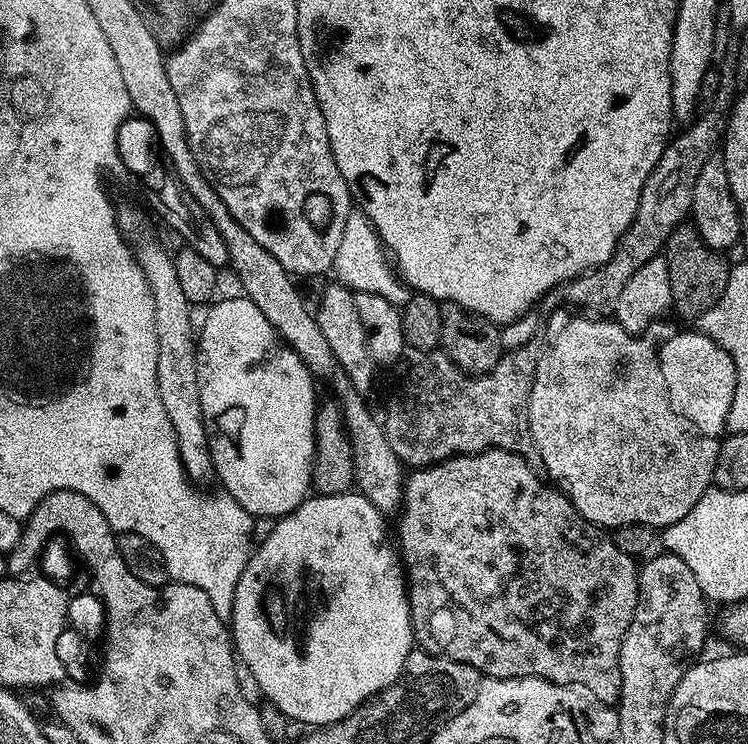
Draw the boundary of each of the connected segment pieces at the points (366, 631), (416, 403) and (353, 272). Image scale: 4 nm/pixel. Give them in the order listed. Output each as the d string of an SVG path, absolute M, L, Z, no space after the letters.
M349 490L342 494L309 495L289 516L281 516L268 532L264 541L255 545L246 566L242 570L242 578L238 578L238 586L234 590L234 610L230 621L230 635L235 655L239 663L248 667L254 683L260 687L261 697L273 704L288 717L289 721L304 726L323 726L333 724L346 718L359 704L364 704L382 690L386 690L398 679L404 669L408 653L413 651L412 611L408 605L406 577L402 561L397 549L388 541L390 528L384 525L385 513L377 510L359 491Z
M522 346L505 351L500 361L481 376L465 375L443 350L423 353L419 359L409 370L408 377L401 382L400 389L389 398L388 413L382 416L384 433L401 465L411 466L413 469L426 468L454 455L469 456L471 452L484 452L488 448L504 448L523 458L526 466L530 466L536 476L545 475L544 463L536 453L532 431L528 429L528 399L532 379L536 376L536 369L532 366L532 348Z
M354 210L346 218L342 242L338 242L338 254L332 268L336 272L335 279L352 289L353 293L376 294L397 306L405 304L410 295L408 285L401 281L395 267L390 263L389 253L380 243L380 236L362 211Z

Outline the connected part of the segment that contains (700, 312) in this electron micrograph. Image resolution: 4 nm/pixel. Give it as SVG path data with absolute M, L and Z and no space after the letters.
M691 222L679 224L672 231L667 244L662 249L662 255L670 270L670 290L672 291L674 312L677 312L684 320L699 321L700 317L706 314L706 310L710 310L710 306L714 306L714 302L718 302L718 298L722 298L722 290L726 290L728 281L729 261L724 261L725 257L721 253L714 251L713 248L702 242L695 224Z

